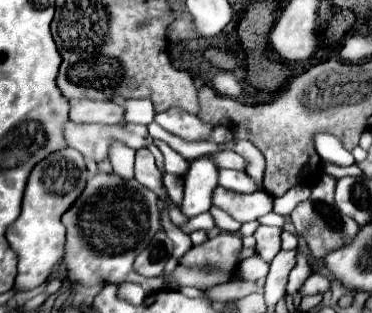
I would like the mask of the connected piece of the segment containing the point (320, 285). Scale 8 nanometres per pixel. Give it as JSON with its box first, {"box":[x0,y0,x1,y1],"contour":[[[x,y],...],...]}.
{"box":[299,273,331,295],"contour":[[[313,273],[307,281],[305,281],[305,285],[301,287],[301,291],[299,291],[299,295],[315,295],[315,293],[325,293],[325,291],[329,291],[331,289],[331,279],[329,277],[325,277],[325,275],[321,275],[321,273]]]}

